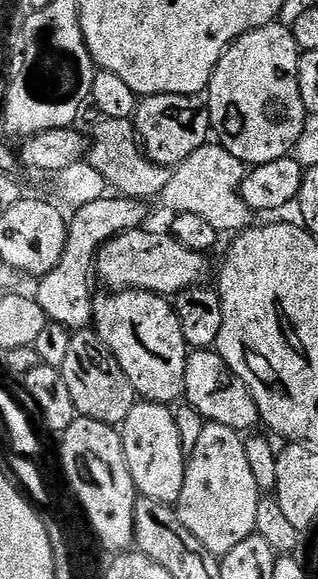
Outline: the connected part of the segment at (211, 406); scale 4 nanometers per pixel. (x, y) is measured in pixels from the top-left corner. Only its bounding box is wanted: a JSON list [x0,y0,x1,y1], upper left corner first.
[183,347,261,435]

